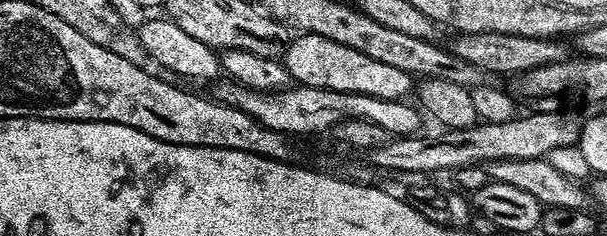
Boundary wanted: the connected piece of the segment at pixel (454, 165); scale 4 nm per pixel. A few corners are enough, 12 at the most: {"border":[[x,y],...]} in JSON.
{"border":[[574,108],[479,121],[435,138],[394,136],[365,151],[402,174],[457,172],[576,146]]}

